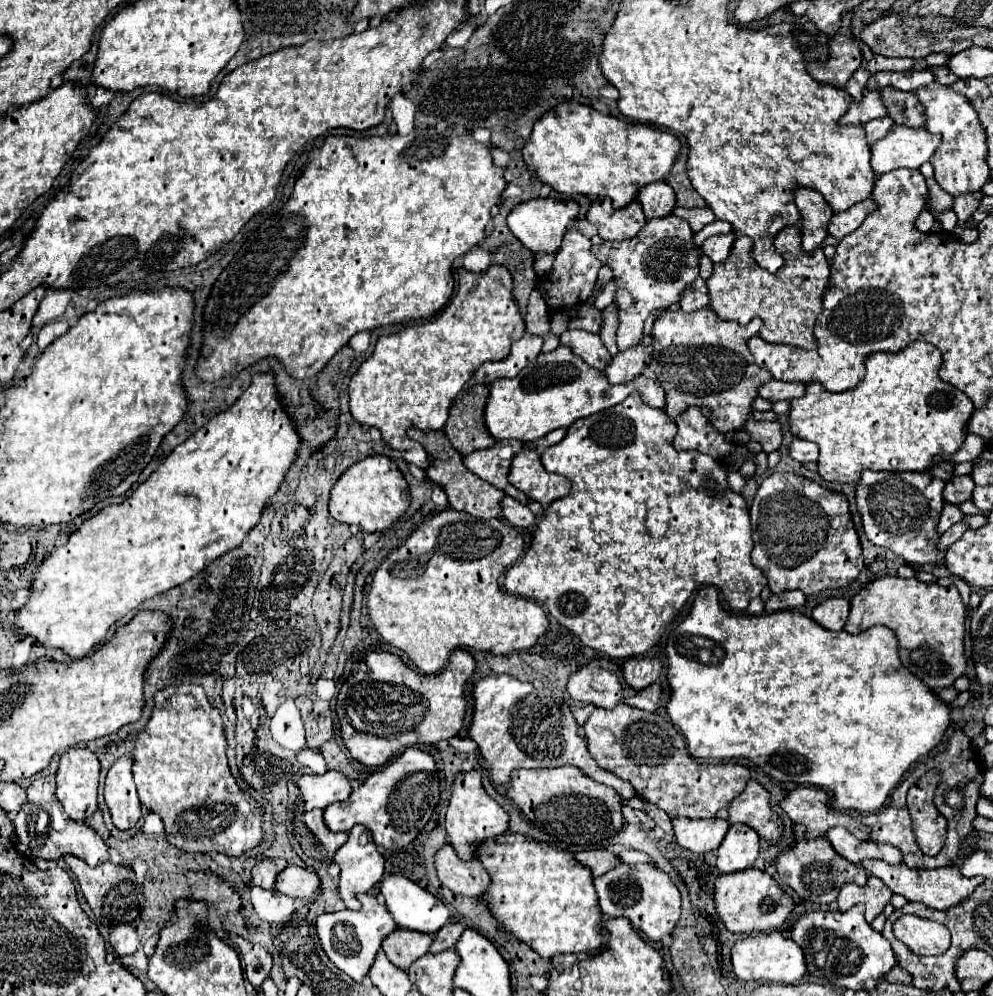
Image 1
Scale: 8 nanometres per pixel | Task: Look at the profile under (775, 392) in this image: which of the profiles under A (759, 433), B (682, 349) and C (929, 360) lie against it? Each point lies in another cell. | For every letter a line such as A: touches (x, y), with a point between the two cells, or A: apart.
A: apart
B: touches (762, 386)
C: touches (802, 396)

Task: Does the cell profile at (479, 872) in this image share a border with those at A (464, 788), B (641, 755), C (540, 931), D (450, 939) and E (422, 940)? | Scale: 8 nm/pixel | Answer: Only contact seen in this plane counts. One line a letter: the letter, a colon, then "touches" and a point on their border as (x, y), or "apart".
A: touches (458, 854)
B: apart
C: touches (488, 875)
D: apart
E: apart

